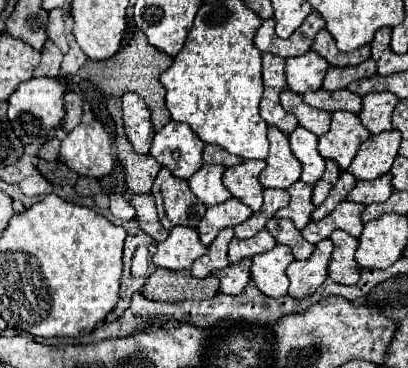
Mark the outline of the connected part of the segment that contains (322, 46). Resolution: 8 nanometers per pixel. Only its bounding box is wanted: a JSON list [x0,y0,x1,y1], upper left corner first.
[312,30,370,64]

